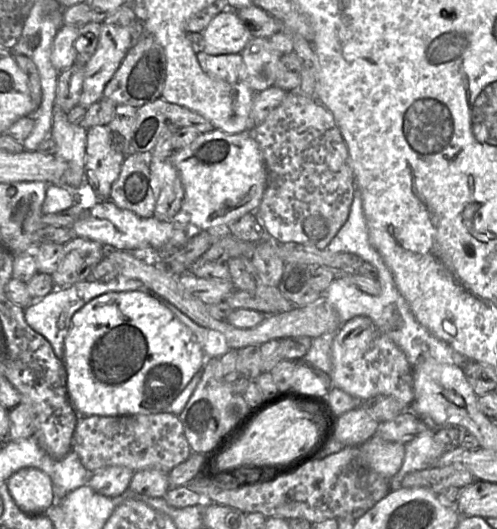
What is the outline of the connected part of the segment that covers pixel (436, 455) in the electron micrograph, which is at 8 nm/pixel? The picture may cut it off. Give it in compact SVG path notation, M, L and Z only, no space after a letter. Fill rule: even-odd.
M426 429L405 444L405 456L399 471L390 478L391 490L402 488L401 481L413 471L434 468L437 460L457 445L443 445L434 441L434 430Z

